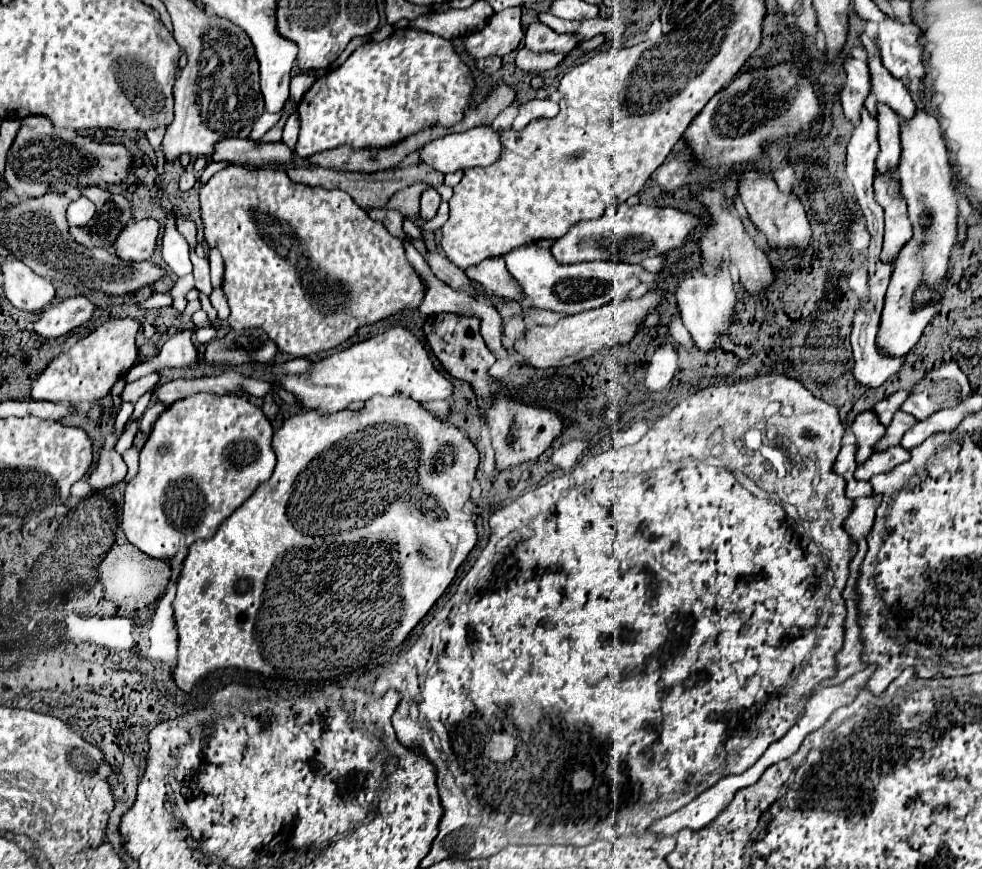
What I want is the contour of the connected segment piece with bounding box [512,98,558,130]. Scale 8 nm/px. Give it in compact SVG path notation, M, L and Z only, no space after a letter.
M550 98L530 100L530 102L526 102L526 104L520 106L520 114L516 116L512 128L514 128L514 130L522 130L522 128L526 128L532 120L554 118L556 114L558 114L558 104L552 102Z

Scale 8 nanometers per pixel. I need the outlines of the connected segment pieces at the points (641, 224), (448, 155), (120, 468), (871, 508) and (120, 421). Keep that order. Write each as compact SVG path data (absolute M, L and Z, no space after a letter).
M620 204L620 206L610 206L596 220L584 220L582 224L572 224L572 230L568 230L562 238L554 242L552 254L562 264L574 264L582 260L584 262L620 260L626 264L640 264L648 256L660 256L674 248L680 248L686 242L690 230L696 230L700 226L702 220L698 216L692 216L690 212L644 206L644 204L636 204L636 206Z
M478 126L478 128L472 128L462 134L448 134L444 138L432 140L432 142L424 144L422 148L418 148L416 154L418 154L420 164L428 164L438 172L448 174L448 172L476 168L476 166L482 166L482 168L490 166L500 156L500 150L502 150L500 134L496 130L492 130L490 126Z
M100 448L98 462L94 464L94 470L88 474L88 482L94 490L108 488L112 484L118 484L126 476L126 464L122 456L114 448Z
M880 494L878 496L866 496L866 498L852 500L852 512L844 520L844 528L846 528L848 536L852 536L852 540L858 544L860 556L866 554L866 534L872 528L874 512L876 512L880 500L882 500Z
M126 402L126 404L120 406L120 412L118 412L118 416L116 416L116 424L114 424L116 432L120 432L120 430L124 428L124 424L130 420L132 410L134 410L134 404L128 404L128 402Z

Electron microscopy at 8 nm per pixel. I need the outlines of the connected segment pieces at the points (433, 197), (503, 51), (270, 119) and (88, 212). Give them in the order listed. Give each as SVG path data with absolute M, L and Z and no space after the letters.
M434 188L426 190L426 192L422 194L422 202L420 202L420 216L422 216L424 220L434 218L438 206L440 206L440 194L438 194Z
M518 6L506 8L494 14L480 32L472 32L464 40L464 50L474 60L486 58L486 56L504 58L506 54L514 52L524 38L520 18L522 18L522 12Z
M264 112L264 114L258 118L258 122L254 124L252 132L248 134L248 140L260 140L260 138L264 136L264 132L268 132L268 130L280 120L280 116L282 116L282 114L268 114L268 112Z
M84 196L72 200L68 210L66 210L68 226L76 226L76 228L82 228L84 224L88 224L88 220L92 216L94 216L94 204L88 198L84 198Z

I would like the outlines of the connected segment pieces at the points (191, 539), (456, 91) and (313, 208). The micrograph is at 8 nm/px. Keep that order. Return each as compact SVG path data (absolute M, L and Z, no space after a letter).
M192 394L184 400L178 400L174 402L154 424L150 436L148 436L148 442L144 444L142 452L140 452L140 468L138 468L138 474L126 484L126 492L124 492L124 512L122 512L122 530L128 538L130 544L134 544L136 548L140 548L144 554L152 556L152 558L170 558L178 552L180 546L190 546L194 544L196 540L204 540L204 538L210 538L216 528L258 488L258 484L266 482L270 476L272 476L272 470L276 466L276 454L272 452L272 424L270 420L264 416L264 412L250 404L248 398L244 396L238 396L238 394L230 394L230 396L214 396L214 394Z
M412 28L394 30L392 36L388 36L380 44L364 44L356 48L340 68L316 78L312 88L298 104L300 136L294 150L300 158L308 158L316 152L332 150L338 146L386 148L402 142L406 136L418 132L424 126L454 126L464 118L464 108L470 104L468 100L472 92L472 74L460 60L460 54L454 52L450 40Z
M230 164L228 168L216 172L208 184L200 190L200 204L202 204L202 220L204 220L204 236L208 246L218 246L222 258L224 258L224 294L230 306L230 316L228 316L228 326L232 330L246 330L246 328L262 328L272 342L276 342L278 352L290 354L294 358L302 356L314 356L318 352L334 350L340 344L348 342L358 328L376 324L388 316L400 314L400 312L412 312L418 310L422 304L422 296L426 292L426 284L420 278L420 274L412 268L404 254L402 240L392 236L380 222L370 220L368 214L342 190L324 190L324 188L314 188L314 186L304 186L292 182L284 170L268 168L268 170L248 170L244 166Z

